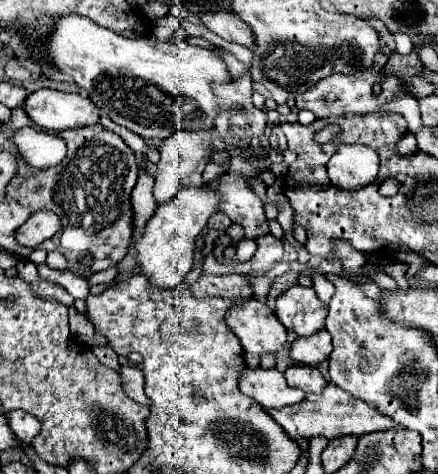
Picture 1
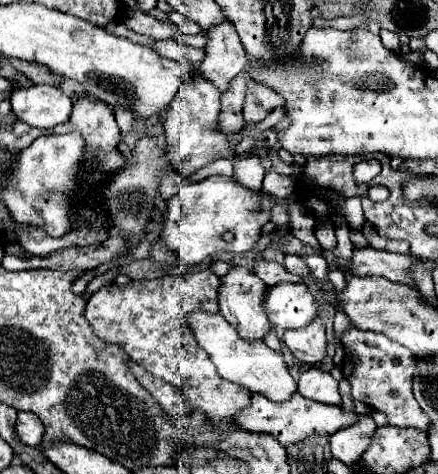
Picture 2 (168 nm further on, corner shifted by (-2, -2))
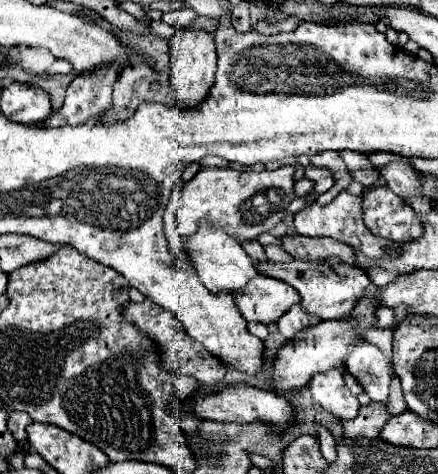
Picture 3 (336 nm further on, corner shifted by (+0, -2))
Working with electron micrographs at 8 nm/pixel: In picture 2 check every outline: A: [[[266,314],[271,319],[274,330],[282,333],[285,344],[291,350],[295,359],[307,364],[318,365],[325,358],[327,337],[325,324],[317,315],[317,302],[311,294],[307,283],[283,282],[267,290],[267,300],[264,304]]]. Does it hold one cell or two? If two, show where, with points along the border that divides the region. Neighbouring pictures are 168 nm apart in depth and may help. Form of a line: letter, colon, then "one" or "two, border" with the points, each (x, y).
A: two, border (318, 317), (305, 326), (287, 329), (282, 333)

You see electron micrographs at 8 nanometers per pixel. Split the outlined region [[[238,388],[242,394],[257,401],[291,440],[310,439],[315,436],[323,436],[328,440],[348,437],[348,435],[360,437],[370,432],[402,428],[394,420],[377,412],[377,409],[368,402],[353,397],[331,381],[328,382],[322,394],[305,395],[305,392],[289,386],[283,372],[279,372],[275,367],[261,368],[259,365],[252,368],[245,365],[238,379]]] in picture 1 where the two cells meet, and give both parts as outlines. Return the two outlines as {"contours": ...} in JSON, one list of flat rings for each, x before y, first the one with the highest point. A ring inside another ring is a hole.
{"contours":[[[245,365,238,379,238,388,265,411,297,404,306,397,305,392,287,384,283,372,260,365,256,368]],[[331,381,328,382,322,394,306,394,305,399,297,404,266,411,291,440,310,439,315,436,323,436,328,440,348,437,348,435,360,437,370,432,402,428,394,420,377,412,377,409,368,402,353,397]]]}

